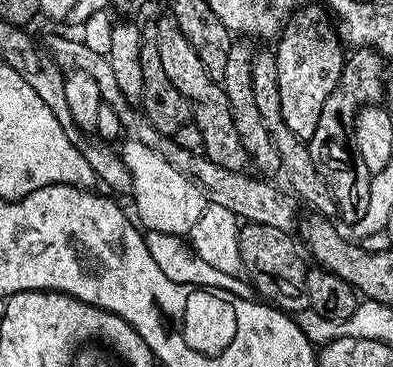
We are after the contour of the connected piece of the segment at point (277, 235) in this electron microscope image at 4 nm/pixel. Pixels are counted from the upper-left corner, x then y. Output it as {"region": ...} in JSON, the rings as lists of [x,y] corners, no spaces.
{"region":[[[245,222],[240,229],[240,252],[242,265],[253,288],[259,294],[261,291],[264,294],[261,296],[272,306],[295,313],[308,307],[306,277],[310,267],[308,263],[304,264],[306,255],[301,244],[297,240],[296,244],[291,237],[289,232],[271,225]]]}

